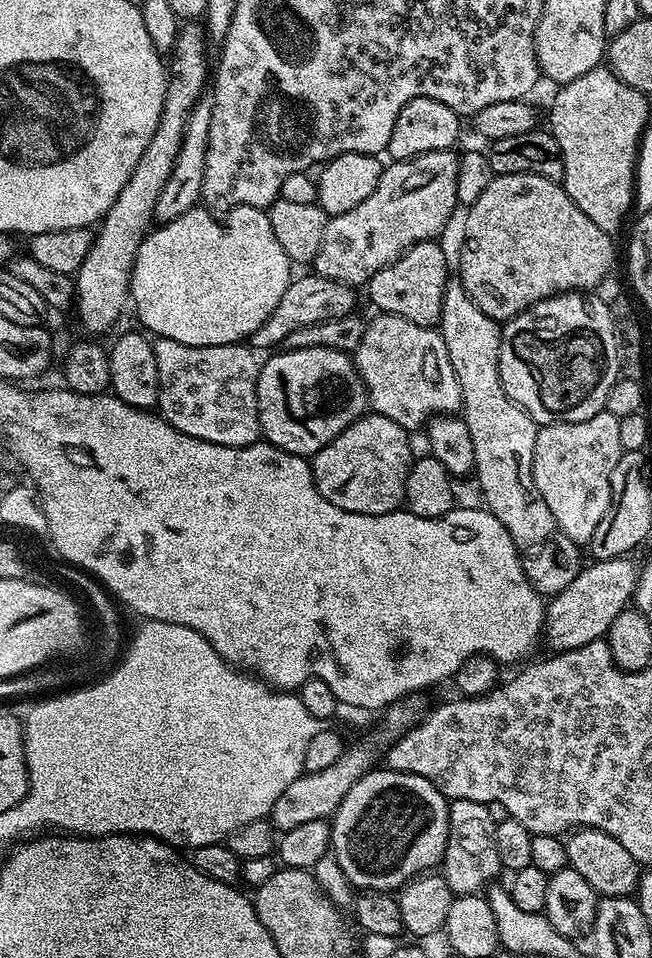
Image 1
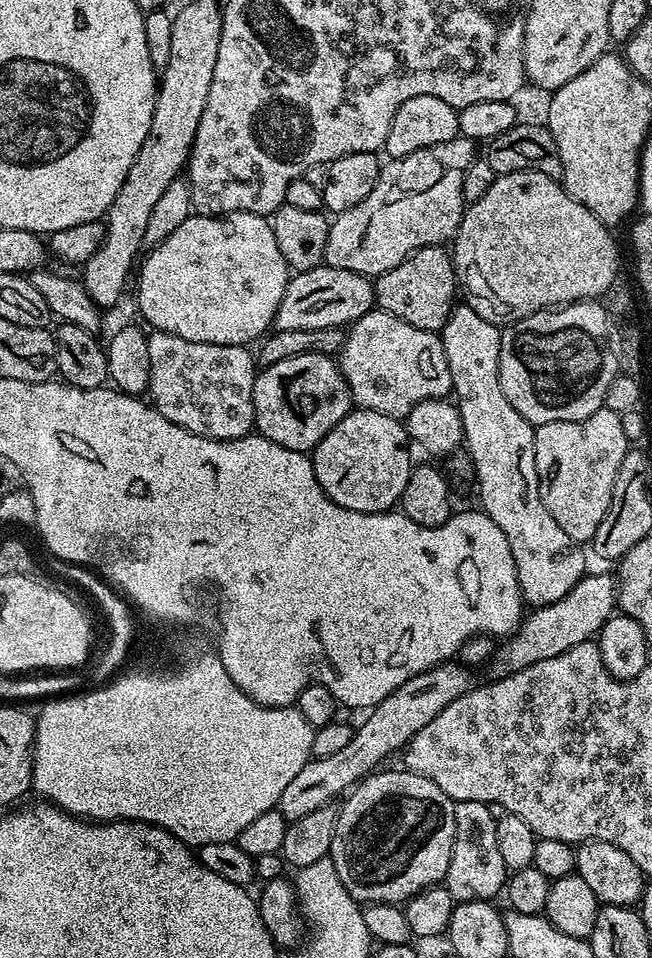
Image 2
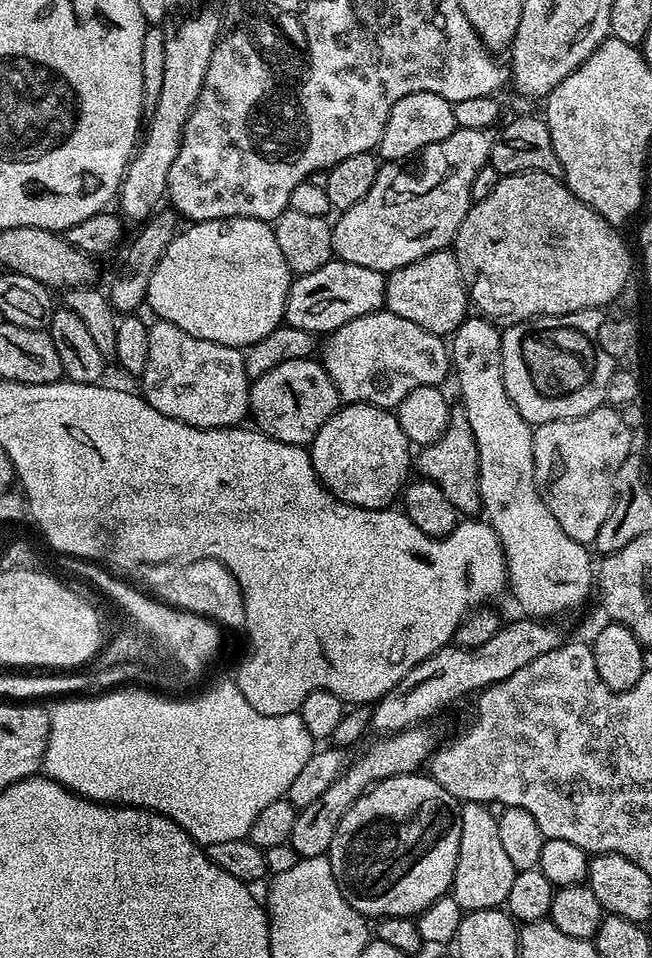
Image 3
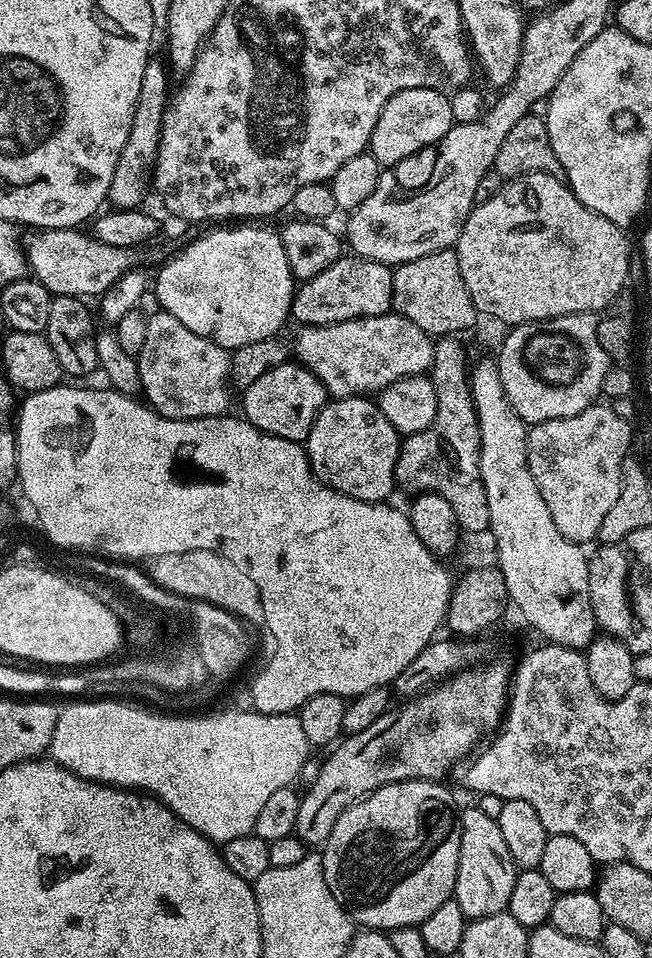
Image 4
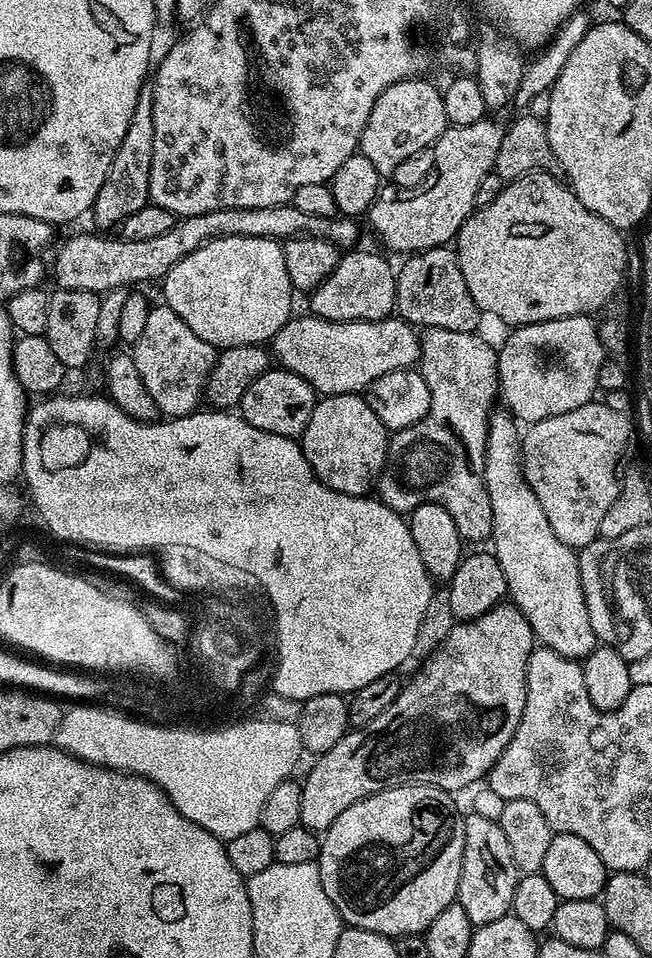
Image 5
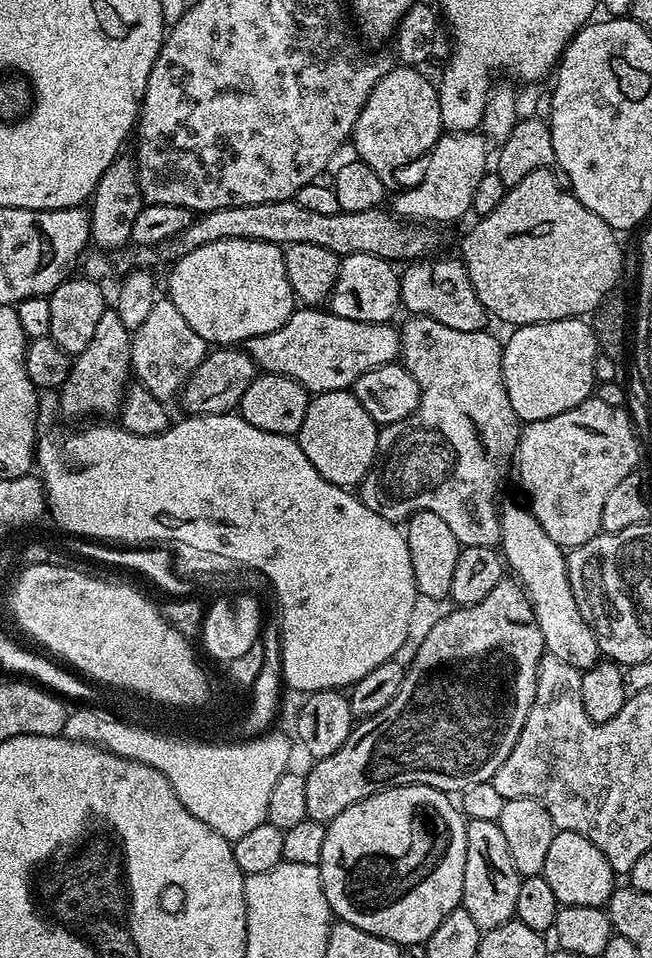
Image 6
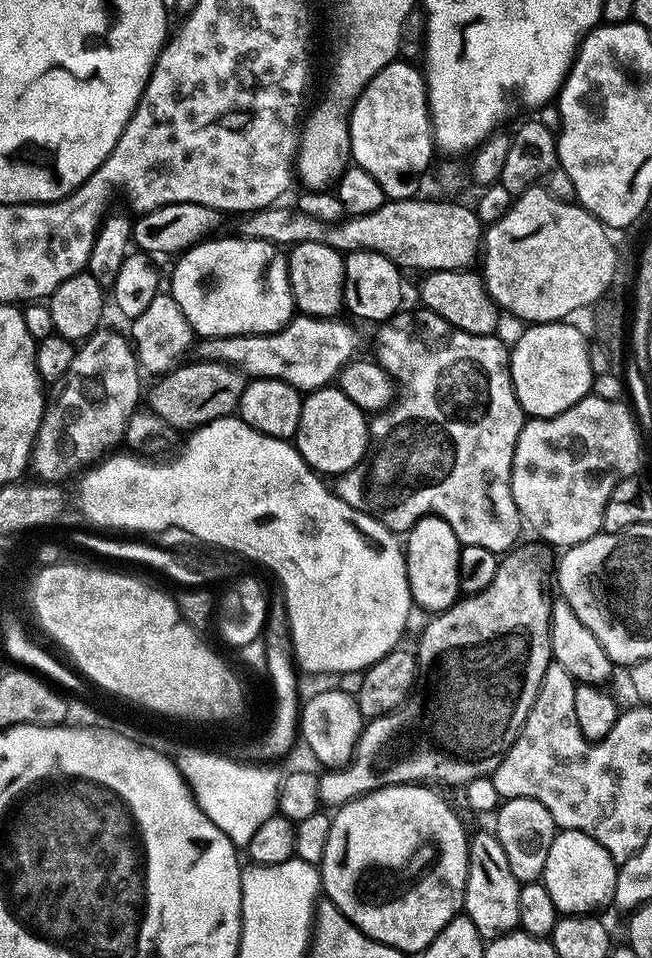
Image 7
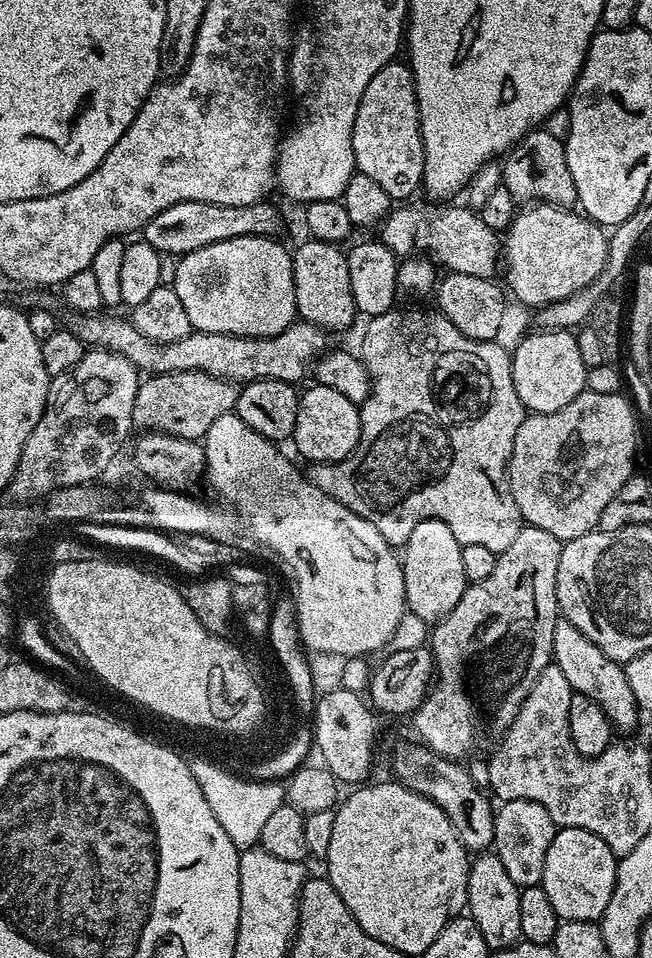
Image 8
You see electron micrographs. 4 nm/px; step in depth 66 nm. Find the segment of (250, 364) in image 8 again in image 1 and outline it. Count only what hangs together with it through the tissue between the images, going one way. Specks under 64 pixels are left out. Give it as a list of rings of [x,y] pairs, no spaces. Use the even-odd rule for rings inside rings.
[[[376,314],[373,315],[373,317],[373,320],[369,319],[367,323],[365,323],[364,333],[362,334],[362,342],[358,342],[358,350],[354,354],[356,369],[358,370],[358,374],[362,378],[362,382],[368,391],[368,403],[370,405],[371,411],[375,413],[375,415],[390,418],[390,422],[398,422],[398,426],[402,426],[403,428],[407,428],[409,430],[415,430],[415,428],[423,429],[433,416],[459,413],[461,411],[460,387],[456,381],[454,366],[450,366],[450,354],[446,354],[446,342],[441,338],[439,331],[437,331],[436,328],[418,326],[414,322],[410,322],[401,316]]]

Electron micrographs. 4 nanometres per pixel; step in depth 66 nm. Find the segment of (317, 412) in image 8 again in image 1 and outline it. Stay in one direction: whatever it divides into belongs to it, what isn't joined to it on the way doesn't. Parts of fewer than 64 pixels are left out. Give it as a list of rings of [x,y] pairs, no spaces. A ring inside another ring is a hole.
[[[365,414],[357,418],[338,438],[334,438],[316,455],[311,457],[312,477],[316,489],[326,498],[326,502],[334,502],[342,510],[350,510],[354,514],[386,514],[395,512],[404,504],[404,483],[408,472],[412,469],[414,453],[412,444],[408,441],[409,429],[398,426],[398,422],[390,422],[390,418],[375,414]]]

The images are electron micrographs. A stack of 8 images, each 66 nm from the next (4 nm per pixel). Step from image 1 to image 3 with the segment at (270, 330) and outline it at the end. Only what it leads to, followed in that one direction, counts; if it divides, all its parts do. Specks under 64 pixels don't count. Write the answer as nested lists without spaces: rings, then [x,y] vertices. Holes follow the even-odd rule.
[[[330,259],[326,266],[318,266],[318,270],[293,279],[288,288],[284,323],[307,332],[330,334],[338,330],[338,326],[354,322],[354,318],[381,311],[385,307],[385,279],[385,273],[378,270],[366,270],[366,266],[354,266],[354,262]]]

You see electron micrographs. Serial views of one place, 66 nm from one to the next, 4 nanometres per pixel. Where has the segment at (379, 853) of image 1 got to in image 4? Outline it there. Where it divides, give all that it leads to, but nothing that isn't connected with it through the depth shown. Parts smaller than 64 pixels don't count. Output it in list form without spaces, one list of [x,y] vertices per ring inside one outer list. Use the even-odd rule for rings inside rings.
[[[407,780],[387,784],[368,793],[363,800],[357,800],[355,804],[351,804],[340,815],[338,822],[334,822],[334,830],[330,830],[327,840],[322,845],[326,886],[330,886],[330,894],[334,894],[334,898],[338,898],[338,902],[351,914],[357,925],[368,930],[391,930],[402,926],[415,928],[423,920],[430,918],[430,914],[434,914],[434,910],[438,910],[438,906],[442,906],[442,902],[453,899],[458,874],[458,854],[460,853],[460,821],[458,808],[452,805],[452,796],[443,788],[444,786],[443,783],[435,780]]]

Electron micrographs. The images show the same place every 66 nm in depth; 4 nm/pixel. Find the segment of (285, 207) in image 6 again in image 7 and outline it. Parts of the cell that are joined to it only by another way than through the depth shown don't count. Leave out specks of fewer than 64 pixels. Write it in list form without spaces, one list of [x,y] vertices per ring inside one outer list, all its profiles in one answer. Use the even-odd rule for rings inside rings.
[[[385,199],[378,210],[361,216],[348,216],[336,224],[318,222],[310,214],[302,214],[295,207],[259,208],[239,217],[239,235],[245,240],[265,240],[277,246],[291,246],[302,242],[322,242],[342,253],[377,252],[395,262],[401,270],[421,268],[427,274],[438,270],[471,269],[477,263],[482,248],[482,225],[475,211],[464,204],[442,204],[436,200]]]

